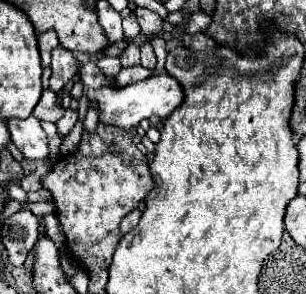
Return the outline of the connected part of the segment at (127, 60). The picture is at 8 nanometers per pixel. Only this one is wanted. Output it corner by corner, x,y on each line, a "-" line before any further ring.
130,39
128,49
124,49
124,53
120,53
120,61
122,61
122,67
132,67
132,65
140,63
140,45
134,39

